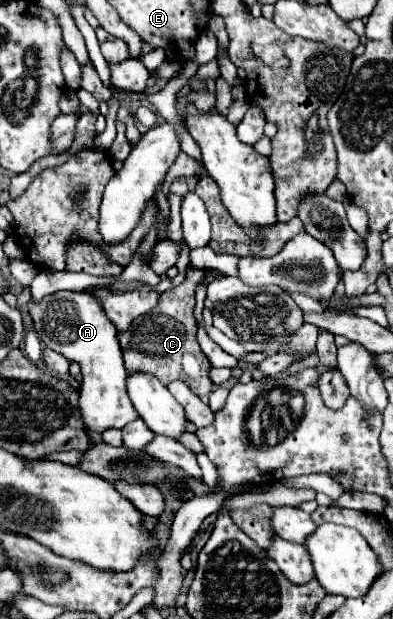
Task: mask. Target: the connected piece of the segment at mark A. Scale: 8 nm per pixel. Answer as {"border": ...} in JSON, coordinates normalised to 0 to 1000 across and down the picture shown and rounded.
{"border":[[[153,470],[112,480],[102,489],[76,489],[76,509],[87,532],[107,544],[107,554],[142,570],[193,583],[209,596],[204,667],[214,674],[219,700],[265,700],[270,693],[310,693],[351,674],[321,625],[310,625],[310,606],[321,606],[310,586],[310,567],[300,557],[300,535],[275,519],[260,493],[229,473]]]}

